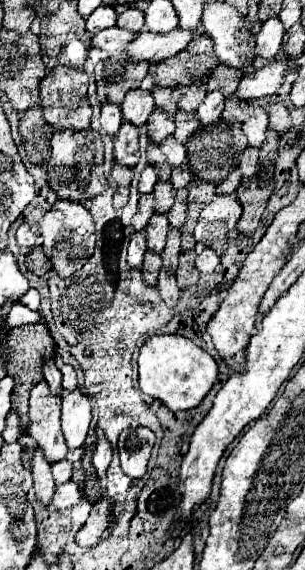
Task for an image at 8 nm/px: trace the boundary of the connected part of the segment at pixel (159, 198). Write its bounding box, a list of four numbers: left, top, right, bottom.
[153,182,175,212]

